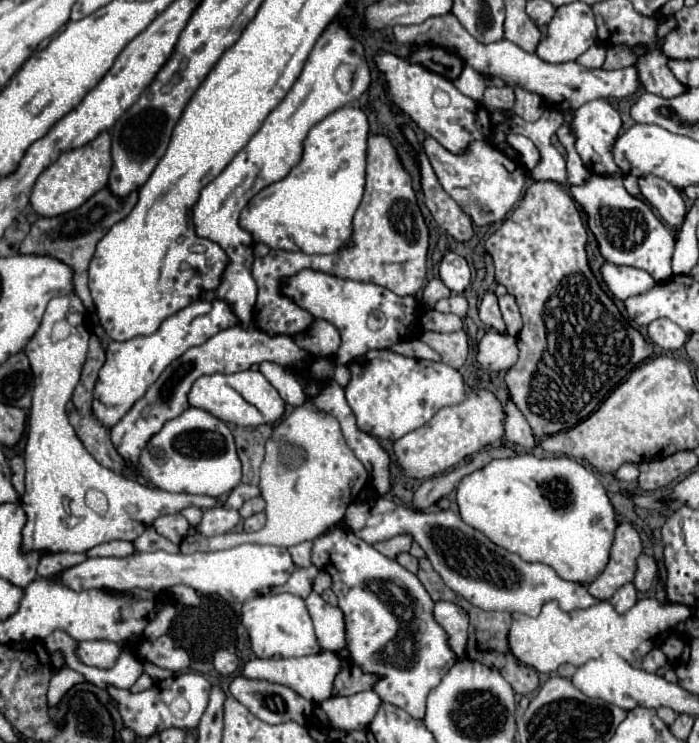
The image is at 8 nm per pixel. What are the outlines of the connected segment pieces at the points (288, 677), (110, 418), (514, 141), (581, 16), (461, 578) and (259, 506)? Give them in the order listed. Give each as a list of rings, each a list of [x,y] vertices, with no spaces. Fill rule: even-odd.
[[[320,651],[316,655],[308,657],[290,657],[290,659],[252,659],[244,665],[242,675],[248,679],[260,679],[260,681],[270,681],[270,683],[280,683],[296,691],[308,701],[314,701],[320,705],[324,699],[332,697],[334,693],[334,675],[342,669],[342,663],[336,653],[332,651]]]
[[[198,299],[176,315],[168,317],[150,337],[136,337],[124,343],[110,341],[106,347],[106,363],[100,369],[98,385],[94,389],[94,415],[98,417],[98,421],[104,427],[116,425],[174,359],[178,359],[190,347],[206,343],[218,331],[234,325],[238,325],[238,317],[224,299]]]
[[[512,133],[512,135],[508,135],[506,141],[520,153],[520,157],[522,157],[522,161],[524,161],[524,167],[526,167],[528,171],[532,171],[532,169],[538,165],[540,155],[538,155],[536,145],[530,143],[530,139],[526,139],[524,135],[514,135],[514,133]]]
[[[576,1],[556,9],[536,55],[546,59],[546,63],[568,63],[576,61],[578,55],[588,51],[596,41],[598,35],[592,7]]]
[[[380,497],[378,501],[356,501],[346,509],[344,525],[364,539],[366,543],[374,545],[378,541],[386,541],[400,533],[410,533],[416,543],[424,549],[428,555],[434,571],[442,577],[442,581],[458,595],[462,595],[466,601],[470,601],[474,607],[480,607],[484,611],[518,611],[524,615],[538,615],[542,605],[546,601],[560,601],[562,611],[574,611],[574,609],[586,609],[596,605],[598,601],[592,601],[592,595],[586,591],[580,583],[564,581],[556,575],[556,571],[542,563],[526,563],[520,559],[520,555],[510,553],[502,547],[498,547],[498,563],[496,563],[496,545],[474,527],[466,525],[462,517],[454,511],[422,511],[416,513],[414,509],[406,509],[396,505],[394,501],[388,501]]]
[[[256,497],[256,499],[248,499],[248,501],[242,505],[240,515],[242,515],[242,517],[250,517],[250,515],[260,513],[260,511],[264,511],[264,499],[262,499],[262,497]]]

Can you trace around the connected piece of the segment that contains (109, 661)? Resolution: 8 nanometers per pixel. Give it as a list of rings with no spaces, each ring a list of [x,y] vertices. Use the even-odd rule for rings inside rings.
[[[80,641],[76,645],[76,657],[90,667],[108,669],[116,663],[122,649],[112,641]]]

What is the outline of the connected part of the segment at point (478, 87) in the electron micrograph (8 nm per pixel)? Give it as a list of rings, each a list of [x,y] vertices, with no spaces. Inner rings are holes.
[[[464,67],[462,75],[454,81],[456,89],[462,91],[466,97],[474,99],[474,101],[482,101],[482,95],[486,89],[486,78],[482,73],[474,71],[472,67]]]

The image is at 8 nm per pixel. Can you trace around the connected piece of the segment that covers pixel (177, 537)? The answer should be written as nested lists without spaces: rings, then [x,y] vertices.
[[[180,513],[164,515],[164,517],[156,519],[156,521],[152,523],[152,527],[156,529],[156,533],[160,533],[162,537],[170,539],[170,541],[176,543],[176,545],[178,545],[178,543],[186,537],[186,533],[190,531],[190,523],[188,523]]]

